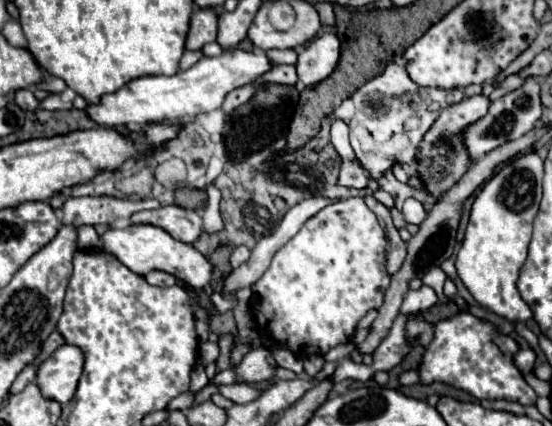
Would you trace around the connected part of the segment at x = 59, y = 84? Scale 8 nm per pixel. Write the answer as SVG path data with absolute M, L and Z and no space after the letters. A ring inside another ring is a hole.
M47 76L46 80L38 85L38 88L52 93L61 93L67 88L67 85L62 79Z

